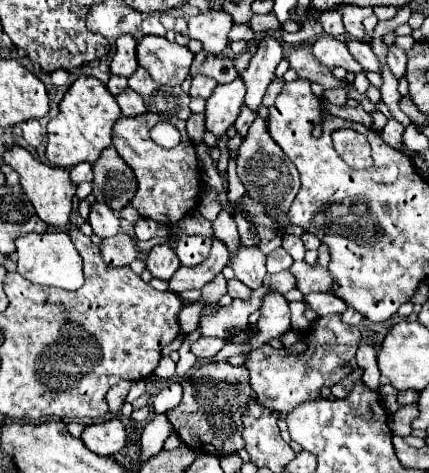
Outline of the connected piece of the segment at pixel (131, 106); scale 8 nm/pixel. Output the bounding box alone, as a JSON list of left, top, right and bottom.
[116,89,148,117]

